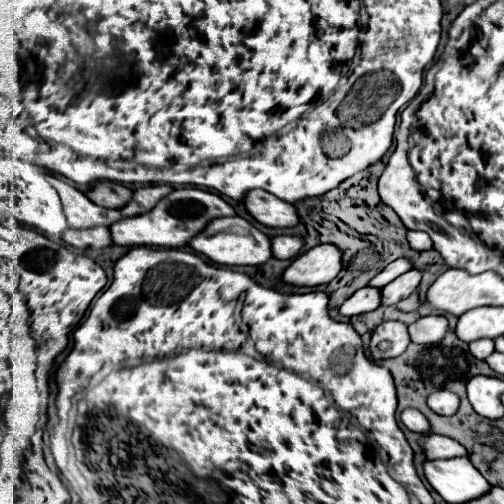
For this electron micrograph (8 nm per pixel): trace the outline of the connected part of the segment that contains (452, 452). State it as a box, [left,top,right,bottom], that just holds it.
[422,434,466,460]

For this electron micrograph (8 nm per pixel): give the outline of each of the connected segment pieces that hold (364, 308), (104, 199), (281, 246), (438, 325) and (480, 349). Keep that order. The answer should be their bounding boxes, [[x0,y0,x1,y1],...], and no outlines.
[[340,288,380,316],[86,182,132,208],[272,236,304,260],[408,316,448,344],[468,338,494,360]]

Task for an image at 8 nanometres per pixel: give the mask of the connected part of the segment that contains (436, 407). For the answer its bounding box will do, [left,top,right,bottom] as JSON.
[426,390,460,416]

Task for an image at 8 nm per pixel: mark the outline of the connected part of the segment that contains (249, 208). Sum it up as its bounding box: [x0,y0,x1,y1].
[242,190,298,228]

